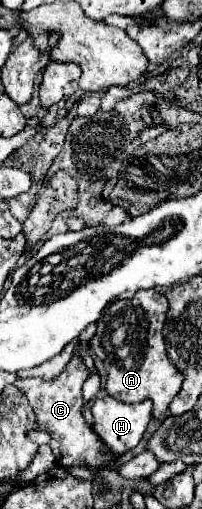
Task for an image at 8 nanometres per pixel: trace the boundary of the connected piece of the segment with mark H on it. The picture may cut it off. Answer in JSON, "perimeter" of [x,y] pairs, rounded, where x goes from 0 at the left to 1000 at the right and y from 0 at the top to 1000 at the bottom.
{"perimeter":[[[485,780],[446,807],[465,819],[465,847],[574,894],[663,882],[752,827],[752,788],[644,796],[564,780]]]}

